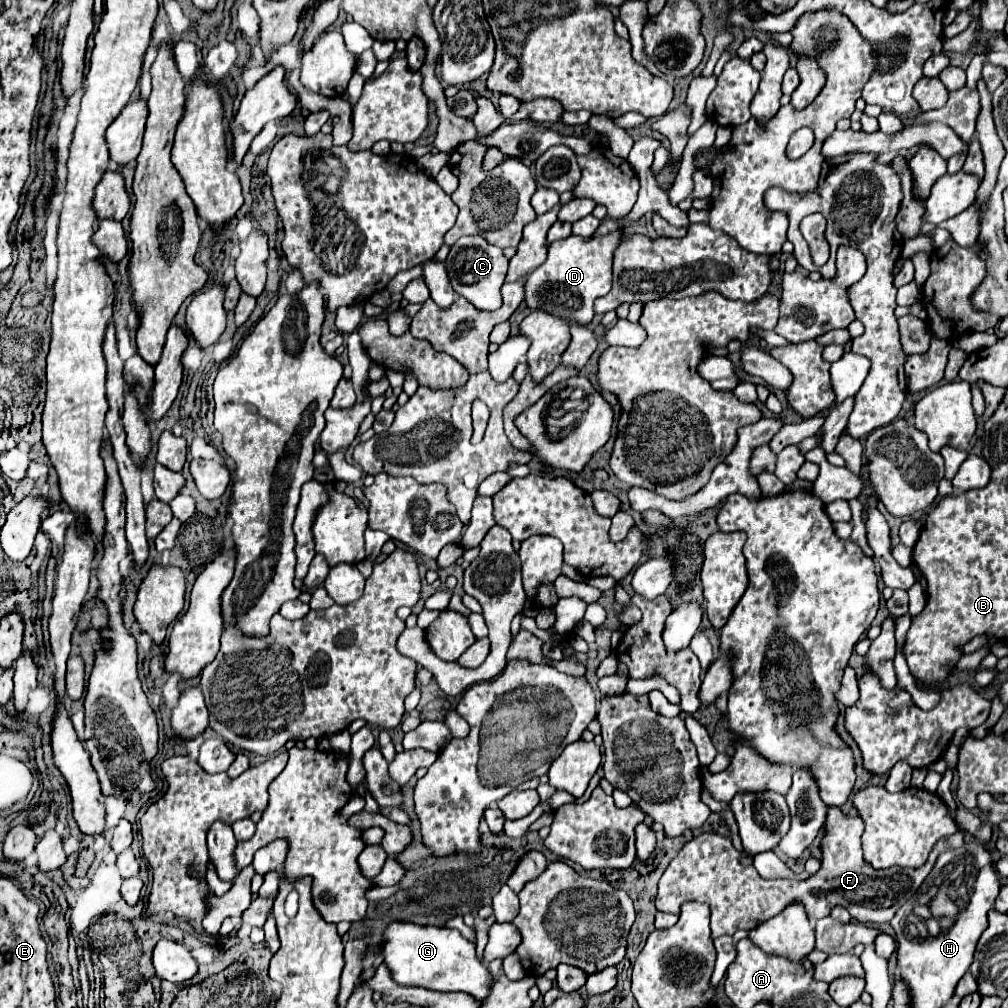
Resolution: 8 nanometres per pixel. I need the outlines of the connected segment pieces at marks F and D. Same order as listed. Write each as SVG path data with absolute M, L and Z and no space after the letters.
M837 806L827 808L823 838L821 838L821 868L807 880L765 880L755 868L743 868L737 858L739 850L733 846L731 838L719 834L701 834L687 842L681 852L671 860L667 870L659 880L659 892L655 906L661 912L681 912L685 902L705 902L711 908L711 938L733 936L735 930L753 930L755 926L767 922L769 918L781 914L789 904L803 904L809 922L815 924L819 918L831 914L835 906L845 908L857 922L887 924L895 912L917 892L927 874L931 872L937 856L965 846L963 832L955 832L937 842L931 850L927 862L921 868L901 868L891 866L885 870L875 870L863 860L861 850L863 822L859 816L849 818Z
M603 222L593 238L569 236L549 244L547 260L525 280L525 304L529 310L545 310L563 320L587 326L593 318L593 302L611 290L611 256L621 240L621 224Z

